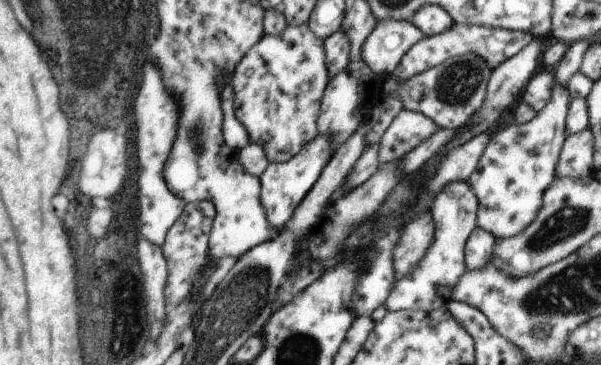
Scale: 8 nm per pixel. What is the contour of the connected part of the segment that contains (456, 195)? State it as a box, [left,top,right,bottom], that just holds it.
[385,181,481,313]

